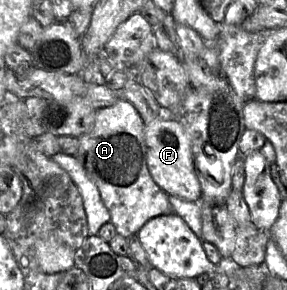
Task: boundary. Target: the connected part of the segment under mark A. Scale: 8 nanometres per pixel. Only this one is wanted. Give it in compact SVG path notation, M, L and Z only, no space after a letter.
M120 98L111 106L99 108L91 130L77 137L75 157L98 188L117 234L125 238L136 235L151 218L174 213L169 195L154 182L148 170L144 127L133 104Z

